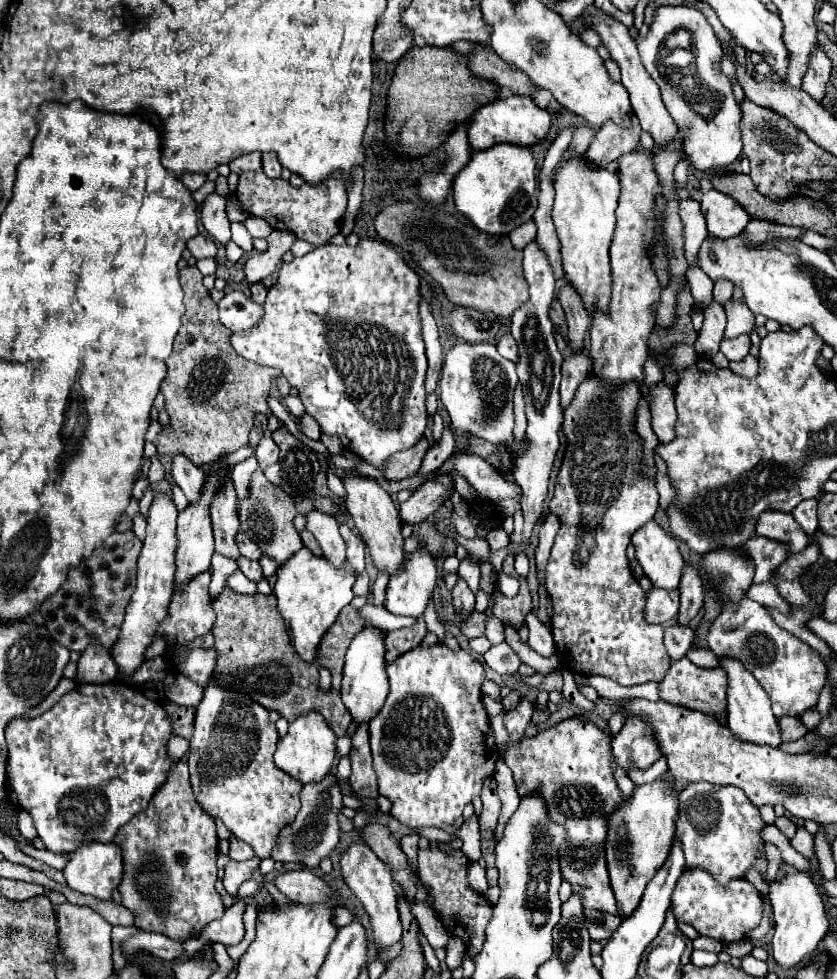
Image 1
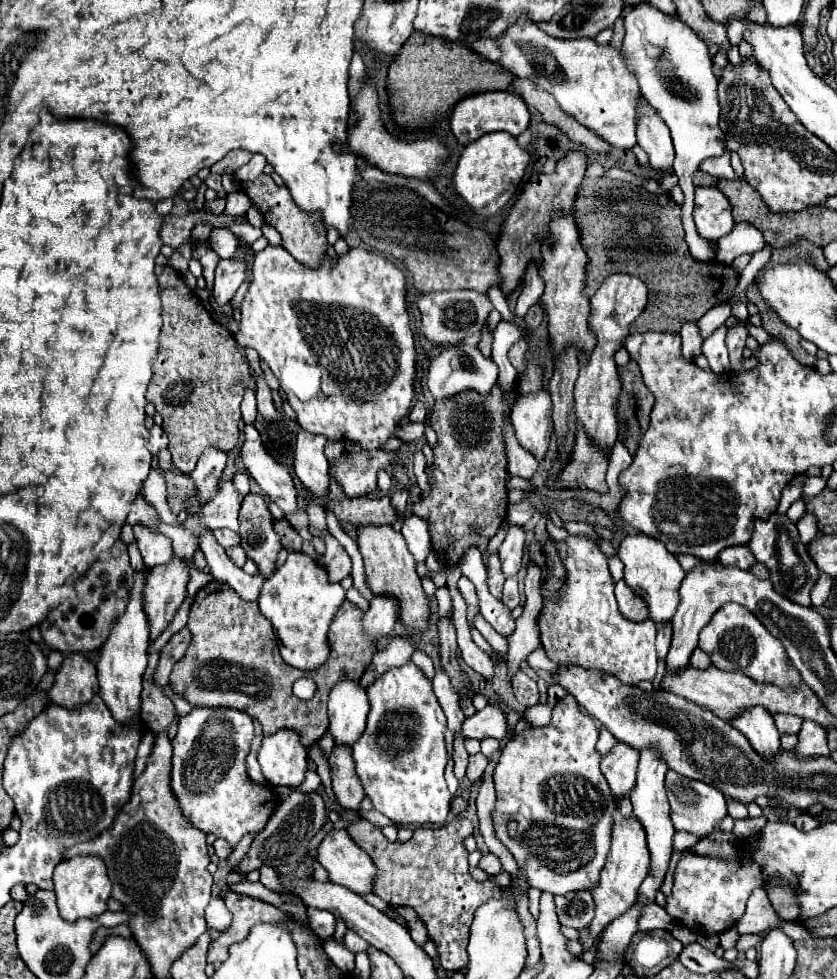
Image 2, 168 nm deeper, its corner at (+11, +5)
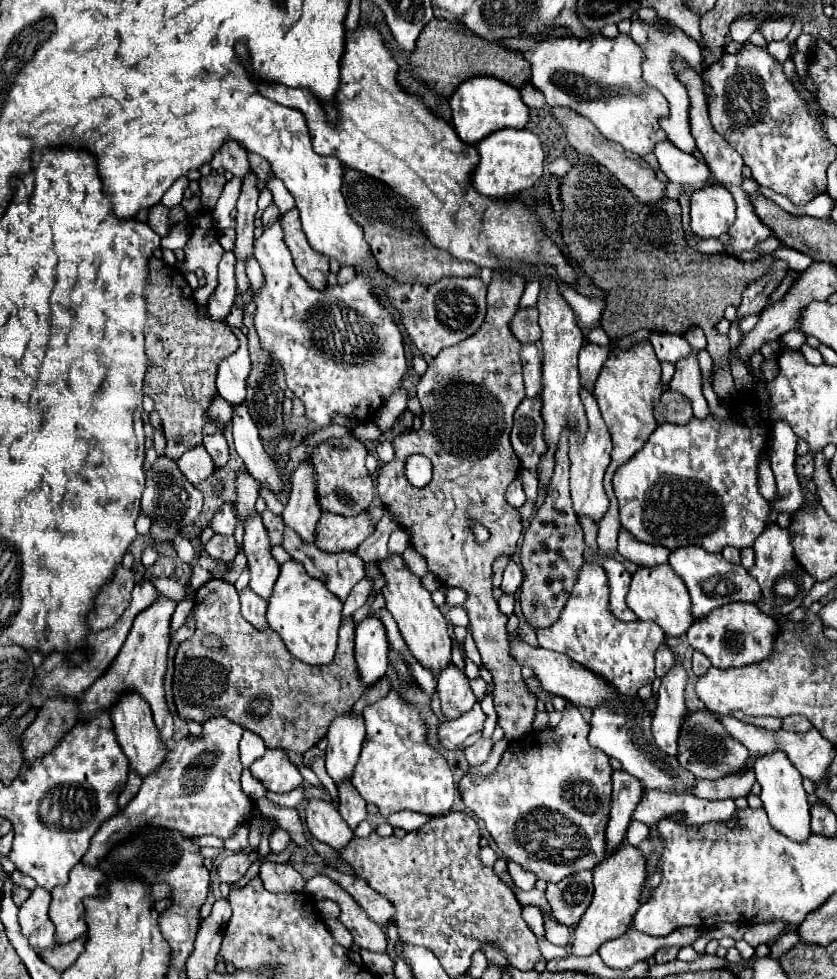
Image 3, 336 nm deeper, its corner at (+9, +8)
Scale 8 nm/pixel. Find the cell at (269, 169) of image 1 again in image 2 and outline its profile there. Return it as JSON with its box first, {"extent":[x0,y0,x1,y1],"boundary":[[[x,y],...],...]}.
{"extent":[236,153,266,181],"boundary":[[[254,153],[254,157],[252,157],[244,167],[240,167],[240,169],[236,171],[236,175],[238,175],[242,181],[252,181],[252,179],[256,179],[258,175],[262,175],[264,167],[266,167],[266,157],[264,157],[262,153]]]}

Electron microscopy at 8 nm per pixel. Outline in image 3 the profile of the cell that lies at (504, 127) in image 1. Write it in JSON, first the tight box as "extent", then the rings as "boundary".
{"extent":[448,76,528,144],"boundary":[[[478,76],[472,80],[464,80],[460,88],[448,100],[452,108],[452,124],[458,138],[466,144],[478,144],[488,134],[500,128],[524,128],[528,122],[528,106],[522,102],[518,88],[504,84],[492,76]]]}

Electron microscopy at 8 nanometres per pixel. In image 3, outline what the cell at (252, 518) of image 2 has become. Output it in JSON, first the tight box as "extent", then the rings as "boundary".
{"extent":[244,514,278,600],"boundary":[[[254,514],[248,518],[248,524],[244,526],[244,554],[250,568],[250,584],[260,598],[268,600],[274,588],[274,582],[278,578],[278,562],[270,554],[270,540],[266,534],[266,528],[262,526],[260,514]]]}

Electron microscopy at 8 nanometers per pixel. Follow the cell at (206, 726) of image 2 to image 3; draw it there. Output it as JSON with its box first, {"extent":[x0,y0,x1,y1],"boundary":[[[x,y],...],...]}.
{"extent":[82,716,254,868],"boundary":[[[222,716],[206,720],[202,730],[204,732],[200,738],[188,736],[172,744],[168,764],[164,764],[156,776],[144,778],[134,800],[116,816],[112,816],[112,820],[104,822],[92,836],[82,864],[98,868],[116,846],[146,826],[176,830],[186,838],[196,838],[202,834],[230,838],[236,826],[250,822],[254,802],[240,790],[242,764],[238,756],[238,742],[244,730]]]}

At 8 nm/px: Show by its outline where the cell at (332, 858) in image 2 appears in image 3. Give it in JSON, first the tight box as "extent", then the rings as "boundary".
{"extent":[306,800,352,848],"boundary":[[[308,800],[306,806],[306,826],[310,834],[320,840],[330,844],[332,848],[344,848],[348,840],[352,840],[352,830],[348,824],[342,820],[338,812],[338,800],[334,802],[324,802],[324,800]]]}

